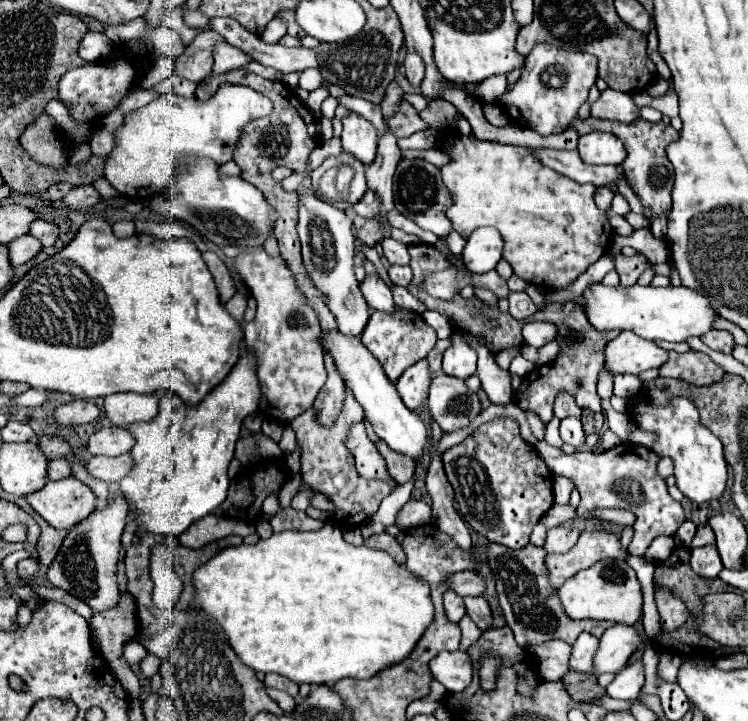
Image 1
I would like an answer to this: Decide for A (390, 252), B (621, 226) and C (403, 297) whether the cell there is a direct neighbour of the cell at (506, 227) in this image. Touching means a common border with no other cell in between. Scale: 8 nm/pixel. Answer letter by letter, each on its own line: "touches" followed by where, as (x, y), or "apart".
A: apart
B: touches (609, 222)
C: apart

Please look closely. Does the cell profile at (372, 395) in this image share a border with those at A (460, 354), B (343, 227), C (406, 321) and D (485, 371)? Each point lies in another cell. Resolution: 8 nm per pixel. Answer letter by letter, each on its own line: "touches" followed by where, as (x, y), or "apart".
A: apart
B: touches (349, 334)
C: touches (376, 361)
D: apart

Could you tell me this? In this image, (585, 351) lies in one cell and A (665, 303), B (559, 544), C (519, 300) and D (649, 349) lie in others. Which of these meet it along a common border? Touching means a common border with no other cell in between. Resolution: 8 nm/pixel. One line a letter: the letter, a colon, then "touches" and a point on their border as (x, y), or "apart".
A: touches (591, 323)
B: apart
C: touches (534, 314)
D: touches (604, 348)

